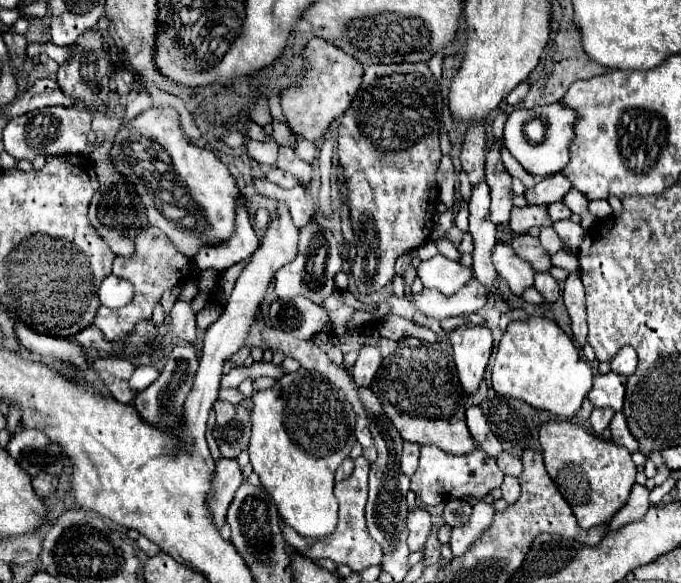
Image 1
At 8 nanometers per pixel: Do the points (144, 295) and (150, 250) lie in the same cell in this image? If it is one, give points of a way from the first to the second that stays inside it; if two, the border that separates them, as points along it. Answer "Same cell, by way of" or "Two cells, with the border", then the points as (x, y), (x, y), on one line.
Same cell, by way of (158, 290)

